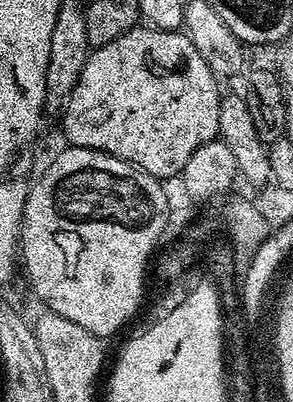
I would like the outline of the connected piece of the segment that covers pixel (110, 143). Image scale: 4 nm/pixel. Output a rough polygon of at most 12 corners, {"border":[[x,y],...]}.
{"border":[[136,26],[88,55],[72,148],[167,182],[220,135],[188,35]]}

